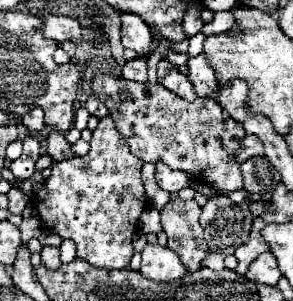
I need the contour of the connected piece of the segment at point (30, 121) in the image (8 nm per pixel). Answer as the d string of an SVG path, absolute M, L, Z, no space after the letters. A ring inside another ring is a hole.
M33 107L29 113L25 113L25 115L21 117L21 123L23 123L23 125L27 127L27 131L31 131L31 133L41 131L41 129L45 127L45 123L43 123L43 111L37 109L37 107Z

